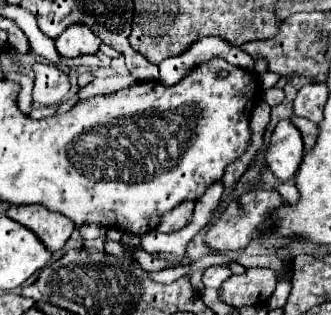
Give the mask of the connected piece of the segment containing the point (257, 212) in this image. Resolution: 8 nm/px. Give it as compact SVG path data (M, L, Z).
M252 189L232 201L228 201L226 209L222 209L220 217L210 225L210 229L204 235L204 243L214 249L214 251L238 251L244 249L250 239L258 233L258 229L268 221L270 211L282 205L282 197L276 191L262 191L262 189Z

